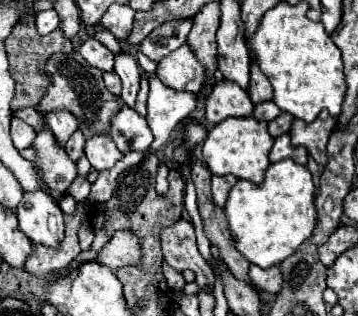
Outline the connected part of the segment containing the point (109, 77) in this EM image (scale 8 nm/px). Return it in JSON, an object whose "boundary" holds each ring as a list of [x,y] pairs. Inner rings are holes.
{"boundary":[[[104,72],[102,76],[104,76],[104,84],[106,84],[106,88],[108,88],[114,96],[118,96],[118,94],[120,94],[120,88],[122,88],[118,74],[116,74],[116,72]]]}

